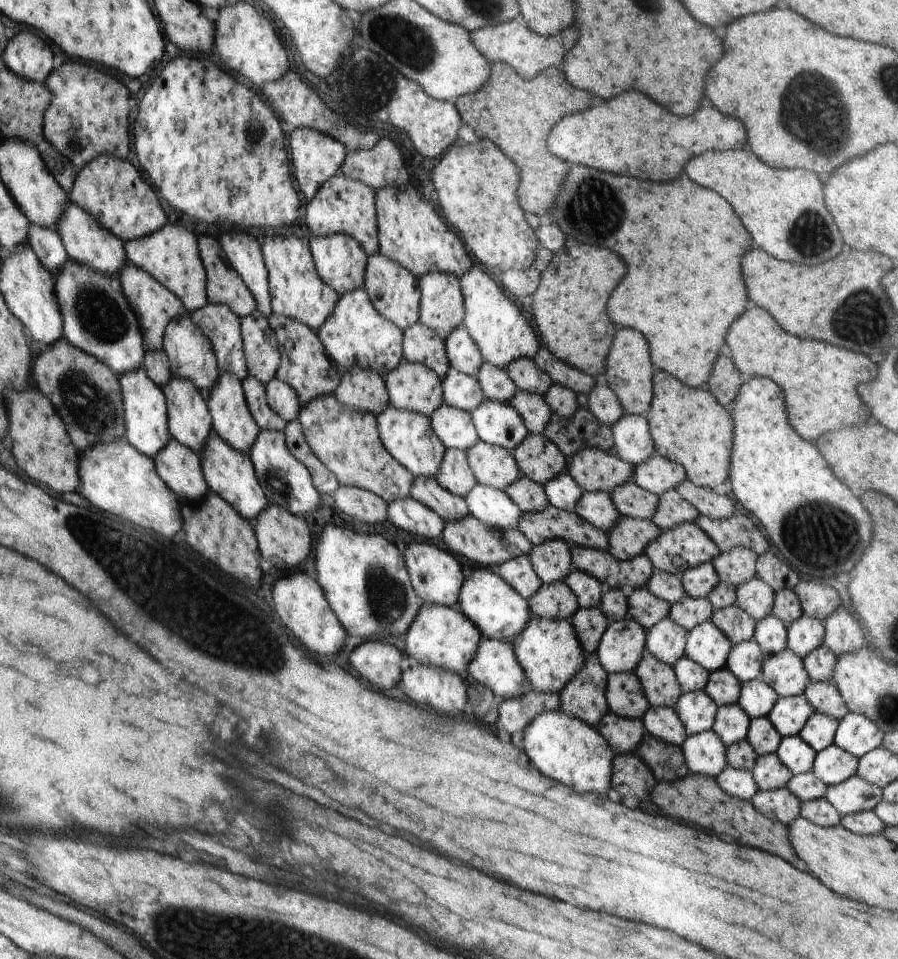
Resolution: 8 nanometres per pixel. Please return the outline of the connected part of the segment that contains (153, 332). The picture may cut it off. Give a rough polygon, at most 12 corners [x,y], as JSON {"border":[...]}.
{"border":[[128,262],[117,275],[146,348],[162,349],[171,318],[186,314],[171,290]]}

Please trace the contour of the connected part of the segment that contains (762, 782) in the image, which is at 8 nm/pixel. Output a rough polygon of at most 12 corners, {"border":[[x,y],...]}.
{"border":[[776,753],[751,772],[760,790],[786,787],[793,775]]}

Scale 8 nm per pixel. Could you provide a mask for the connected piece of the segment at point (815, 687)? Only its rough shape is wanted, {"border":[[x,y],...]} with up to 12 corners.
{"border":[[811,680],[804,695],[814,711],[837,721],[849,711],[832,680]]}

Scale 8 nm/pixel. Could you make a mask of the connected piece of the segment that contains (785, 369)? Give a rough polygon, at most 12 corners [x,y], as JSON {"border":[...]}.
{"border":[[748,308],[726,344],[743,376],[786,394],[814,442],[862,426],[868,356],[786,334]]}

